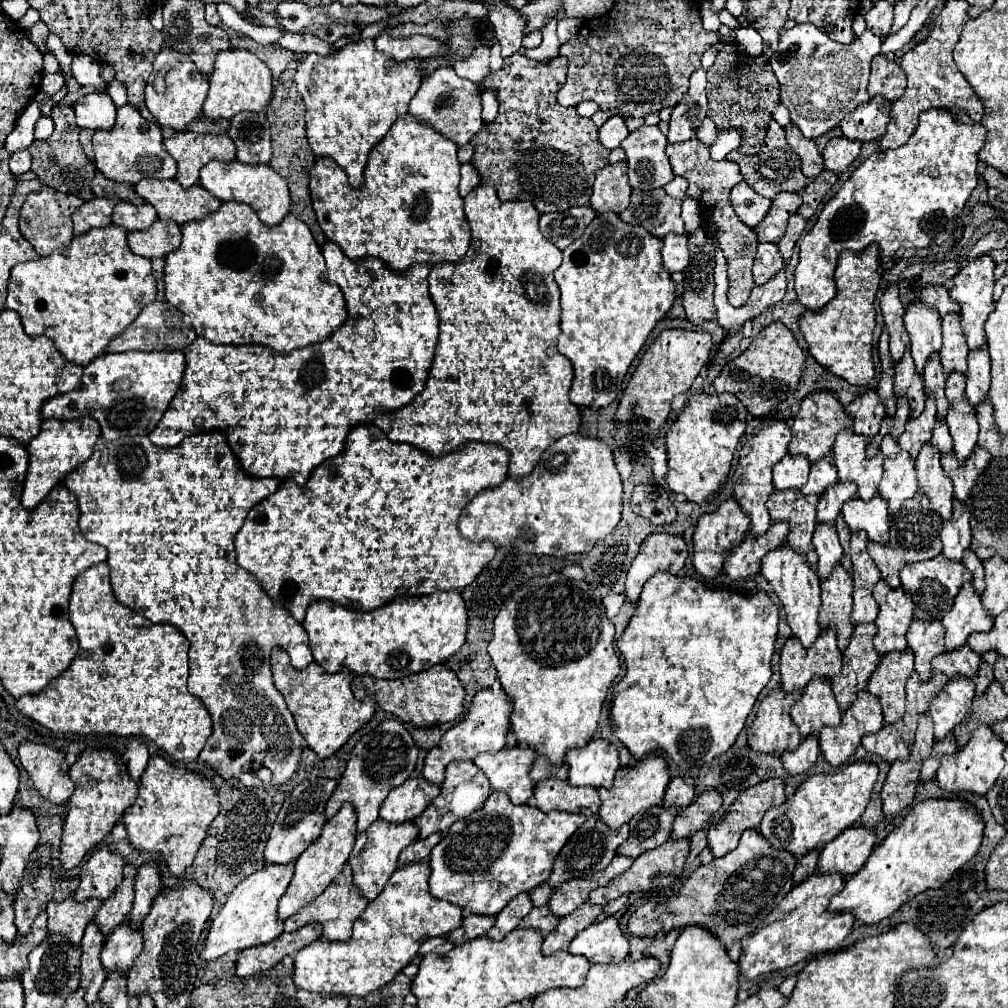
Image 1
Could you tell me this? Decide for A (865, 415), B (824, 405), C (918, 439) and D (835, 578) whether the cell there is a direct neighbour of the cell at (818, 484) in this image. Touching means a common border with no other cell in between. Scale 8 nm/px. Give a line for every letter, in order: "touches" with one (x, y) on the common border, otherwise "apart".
A: apart
B: touches (821, 457)
C: apart
D: apart

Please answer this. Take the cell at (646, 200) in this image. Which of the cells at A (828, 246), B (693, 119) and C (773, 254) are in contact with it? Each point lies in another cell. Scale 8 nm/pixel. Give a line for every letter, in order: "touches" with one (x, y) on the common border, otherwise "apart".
A: apart
B: apart
C: apart

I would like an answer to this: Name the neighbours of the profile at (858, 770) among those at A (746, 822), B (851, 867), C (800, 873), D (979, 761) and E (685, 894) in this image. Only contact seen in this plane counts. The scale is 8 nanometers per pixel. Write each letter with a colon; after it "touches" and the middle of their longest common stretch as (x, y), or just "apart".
A: touches (768, 809)
B: touches (839, 833)
C: touches (807, 852)
D: apart
E: touches (776, 847)

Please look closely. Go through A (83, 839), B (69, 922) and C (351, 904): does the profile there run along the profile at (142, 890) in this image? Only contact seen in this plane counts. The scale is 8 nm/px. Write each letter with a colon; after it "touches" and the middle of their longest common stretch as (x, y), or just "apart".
A: apart
B: apart
C: apart

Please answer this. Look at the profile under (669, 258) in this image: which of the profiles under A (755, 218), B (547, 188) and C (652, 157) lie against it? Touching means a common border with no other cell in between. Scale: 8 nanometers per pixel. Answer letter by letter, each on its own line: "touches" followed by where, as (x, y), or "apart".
A: apart
B: apart
C: apart

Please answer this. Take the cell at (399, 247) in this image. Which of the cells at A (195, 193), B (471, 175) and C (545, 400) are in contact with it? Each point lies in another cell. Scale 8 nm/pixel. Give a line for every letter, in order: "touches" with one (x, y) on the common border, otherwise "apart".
A: apart
B: touches (459, 182)
C: touches (469, 240)

